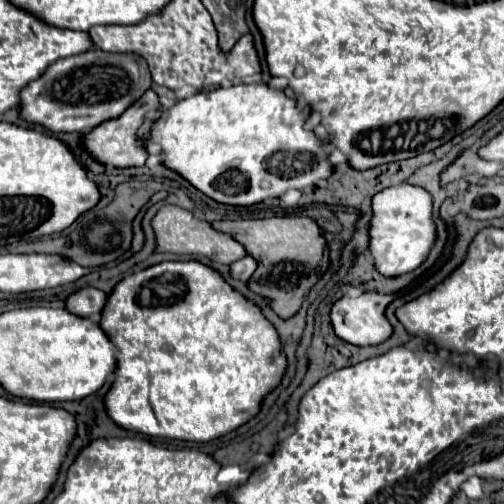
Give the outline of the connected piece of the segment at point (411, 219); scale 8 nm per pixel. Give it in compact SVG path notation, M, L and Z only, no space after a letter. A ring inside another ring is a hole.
M414 185L388 187L372 199L372 225L370 225L370 253L376 261L376 269L382 275L406 275L418 269L430 255L436 241L436 223L432 219L432 195Z

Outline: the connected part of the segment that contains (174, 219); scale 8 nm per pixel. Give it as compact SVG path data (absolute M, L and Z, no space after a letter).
M164 205L156 217L152 219L154 233L156 233L156 251L162 253L176 253L176 255L194 255L194 257L208 257L216 263L228 263L246 257L246 249L242 243L234 241L230 235L214 231L214 227L202 219L196 219L190 211L178 207L178 205Z

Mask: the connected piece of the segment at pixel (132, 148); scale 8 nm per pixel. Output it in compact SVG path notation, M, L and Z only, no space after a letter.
M150 89L146 91L134 105L130 105L126 109L126 113L122 113L120 117L116 119L110 119L110 121L104 121L102 125L94 127L86 137L84 137L84 145L86 149L104 165L112 165L112 167L142 167L148 159L148 151L144 145L138 145L140 143L140 135L138 135L138 129L142 127L144 119L146 119L146 113L150 111L158 111L160 107L160 101L158 101L158 95Z

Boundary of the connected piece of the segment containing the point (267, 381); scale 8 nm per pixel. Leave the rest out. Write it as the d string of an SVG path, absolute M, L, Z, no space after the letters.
M194 259L192 261L164 261L164 263L152 265L144 271L136 271L136 273L124 277L114 287L114 291L108 295L108 303L102 311L100 327L104 329L104 333L110 337L110 341L114 343L114 347L118 351L116 381L112 383L112 389L106 395L106 411L124 429L132 429L136 433L144 433L144 435L150 435L150 437L170 437L170 439L204 443L204 441L222 437L226 433L238 429L240 425L248 423L254 415L258 415L264 397L280 385L280 381L286 373L286 365L288 365L286 353L284 353L280 337L278 337L278 331L264 317L262 309L254 301L240 295L232 285L228 285L216 269L212 269L212 267L208 267L200 261L194 261Z

